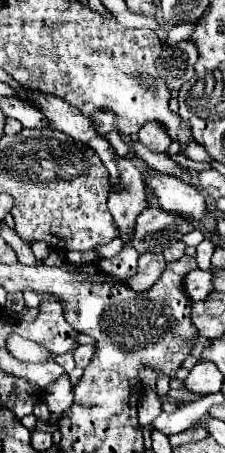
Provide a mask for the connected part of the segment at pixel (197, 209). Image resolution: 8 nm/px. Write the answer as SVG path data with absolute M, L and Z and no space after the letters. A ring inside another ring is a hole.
M148 170L144 174L144 184L148 186L148 194L154 198L154 202L158 202L162 210L176 212L192 220L200 220L206 212L202 192L190 184L184 184L180 178Z

